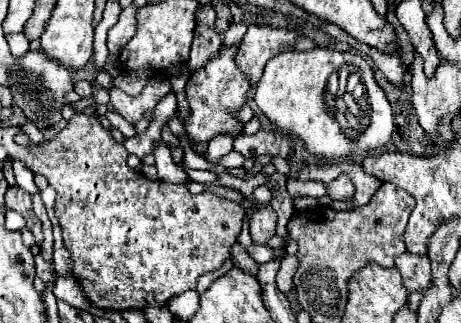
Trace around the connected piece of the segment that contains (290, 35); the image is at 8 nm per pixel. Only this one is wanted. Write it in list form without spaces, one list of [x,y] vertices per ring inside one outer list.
[[[250,25],[234,61],[238,69],[250,79],[250,85],[254,89],[258,79],[262,77],[262,71],[268,59],[272,59],[282,51],[290,51],[290,49],[308,51],[314,47],[316,43],[312,39],[298,35],[294,31],[272,29],[266,25]]]

